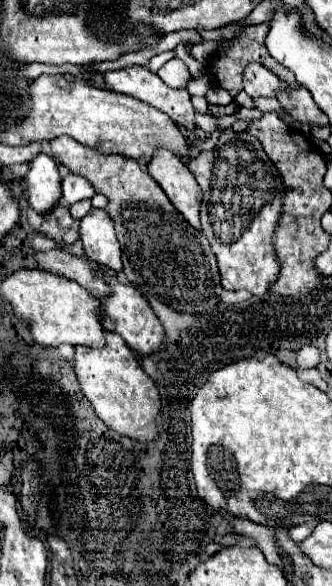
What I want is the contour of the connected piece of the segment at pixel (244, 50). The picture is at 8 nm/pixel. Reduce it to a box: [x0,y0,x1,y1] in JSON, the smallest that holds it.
[211,23,295,97]

